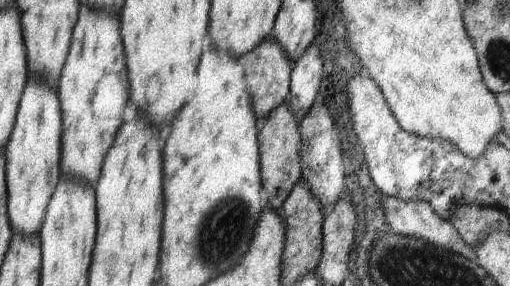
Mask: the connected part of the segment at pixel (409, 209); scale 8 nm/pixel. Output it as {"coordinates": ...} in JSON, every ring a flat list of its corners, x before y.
{"coordinates":[[381,196,380,203,377,207,379,207,377,211,385,217,387,228,393,233,399,233,399,235,426,241,427,244,433,244,447,251,452,251,472,262,476,261,475,254,471,247,459,237,459,234,447,220,444,220,442,217,437,217,437,214,433,213,431,206,426,201,416,200,415,198,405,201,393,196]]}

